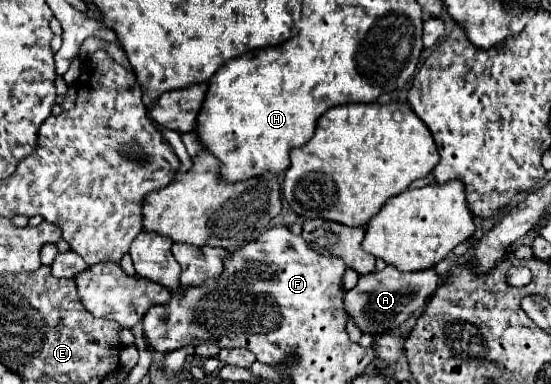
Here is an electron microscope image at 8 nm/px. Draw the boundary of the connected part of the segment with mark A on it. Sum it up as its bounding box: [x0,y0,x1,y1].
[343,265,439,333]

